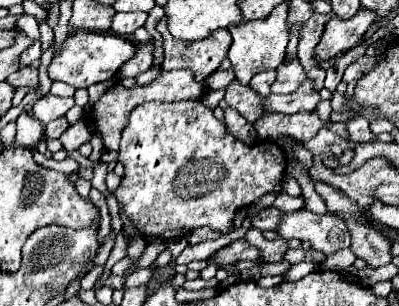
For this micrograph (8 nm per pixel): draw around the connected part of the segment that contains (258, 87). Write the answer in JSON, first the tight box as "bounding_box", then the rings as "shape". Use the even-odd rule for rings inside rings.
{"bounding_box":[250,70,276,96],"shape":[[[266,70],[266,72],[258,72],[252,80],[250,80],[250,88],[254,88],[254,92],[258,92],[260,96],[268,96],[270,94],[270,84],[276,78],[276,70]]]}

